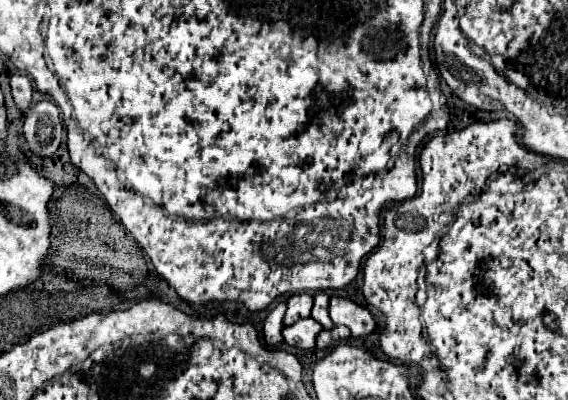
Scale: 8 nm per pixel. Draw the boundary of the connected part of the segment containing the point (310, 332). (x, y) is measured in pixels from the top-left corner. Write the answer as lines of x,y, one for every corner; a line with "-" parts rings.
302,319
294,325
288,325
282,329
282,337
288,345
300,347
300,349
314,349
316,335
322,331
322,325
314,319

